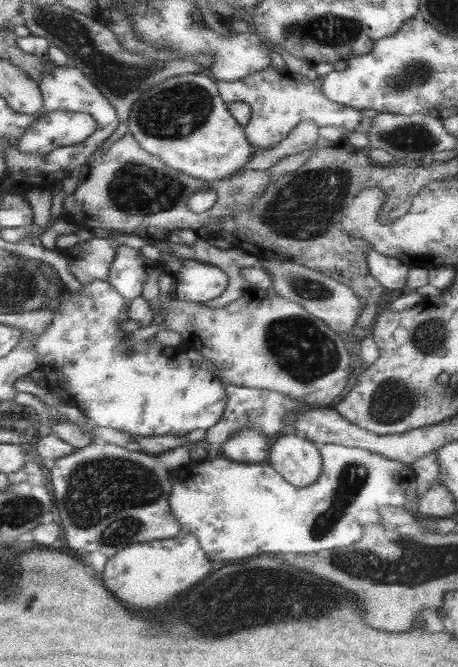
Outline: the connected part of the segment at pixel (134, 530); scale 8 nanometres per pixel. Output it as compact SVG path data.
M91 438L87 446L55 459L44 469L67 546L77 554L101 552L108 559L131 542L175 538L180 526L169 512L168 473L178 464L192 462L187 445L153 456Z

